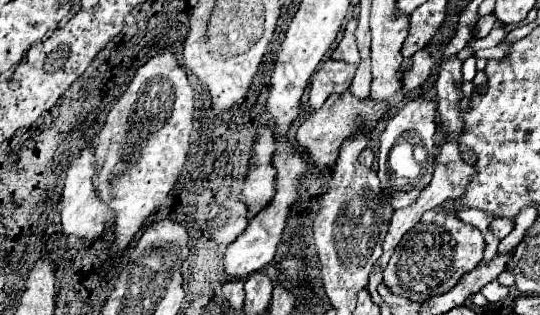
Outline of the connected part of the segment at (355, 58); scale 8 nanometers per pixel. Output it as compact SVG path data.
M349 20L345 34L343 34L343 40L339 42L339 46L331 54L333 60L343 60L347 64L359 66L359 52L357 52L357 44L355 44L355 28L357 28L357 20Z

